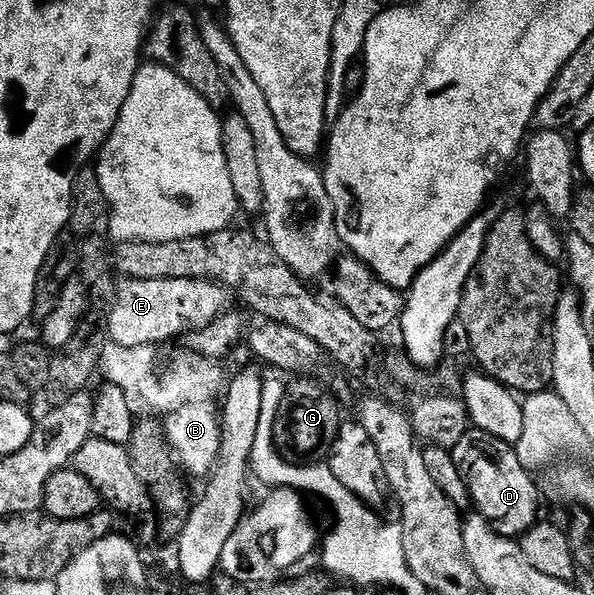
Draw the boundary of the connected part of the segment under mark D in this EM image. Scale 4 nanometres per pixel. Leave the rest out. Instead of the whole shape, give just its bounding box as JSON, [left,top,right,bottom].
[451,428,542,540]

